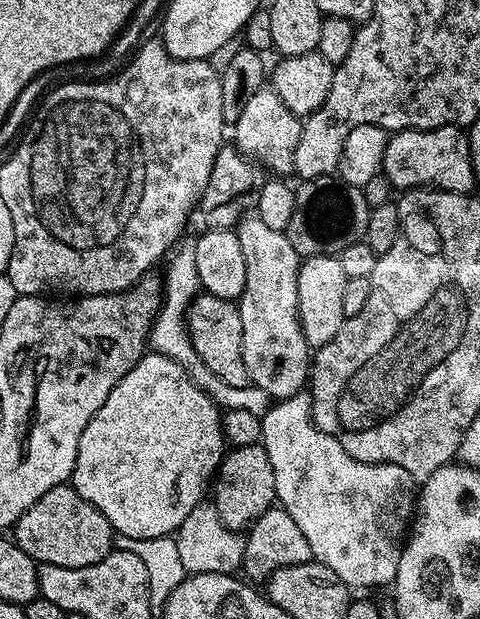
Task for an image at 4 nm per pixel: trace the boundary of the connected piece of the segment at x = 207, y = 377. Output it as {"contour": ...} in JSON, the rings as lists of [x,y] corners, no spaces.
{"contour":[[[183,243],[176,246],[173,259],[163,276],[163,296],[161,305],[157,309],[157,315],[153,318],[153,325],[149,329],[148,348],[159,355],[167,355],[167,359],[175,359],[179,367],[187,371],[187,375],[197,386],[205,392],[213,402],[222,410],[250,409],[255,414],[263,415],[271,404],[271,398],[267,391],[256,387],[236,389],[231,383],[223,383],[203,359],[199,359],[197,349],[193,346],[193,339],[189,336],[189,307],[193,304],[193,298],[202,292],[199,270],[195,267],[195,247],[192,243]]]}

